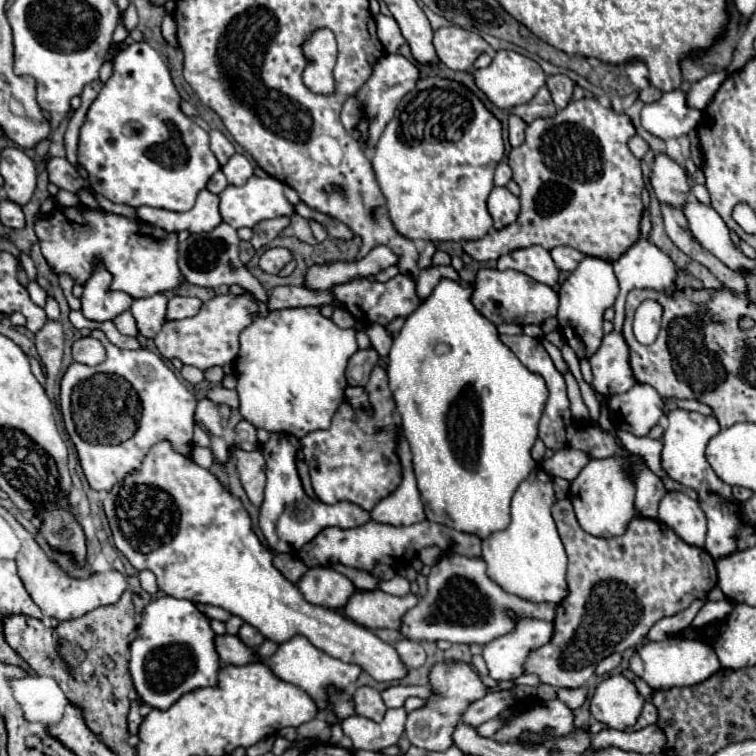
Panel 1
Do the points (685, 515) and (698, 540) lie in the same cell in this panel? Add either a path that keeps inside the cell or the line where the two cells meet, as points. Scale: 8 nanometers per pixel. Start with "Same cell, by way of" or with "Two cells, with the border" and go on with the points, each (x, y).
Same cell, by way of (691, 528)

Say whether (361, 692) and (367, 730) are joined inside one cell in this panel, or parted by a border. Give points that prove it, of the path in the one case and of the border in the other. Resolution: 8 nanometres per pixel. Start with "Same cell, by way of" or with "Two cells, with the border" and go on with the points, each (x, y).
Two cells, with the border (357, 714), (360, 714), (362, 717), (366, 717), (366, 719), (371, 719), (376, 723), (381, 723), (384, 720), (386, 711), (389, 708)

